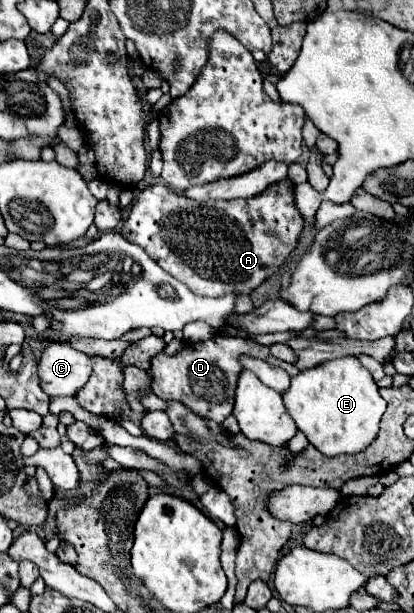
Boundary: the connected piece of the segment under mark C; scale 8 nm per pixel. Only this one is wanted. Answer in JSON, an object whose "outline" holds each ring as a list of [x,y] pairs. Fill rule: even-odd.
{"outline":[[[53,342],[49,344],[39,360],[39,376],[41,376],[41,386],[45,390],[47,396],[75,396],[85,382],[91,376],[91,356],[87,356],[85,352],[75,350],[71,344],[61,344],[61,342]]]}

